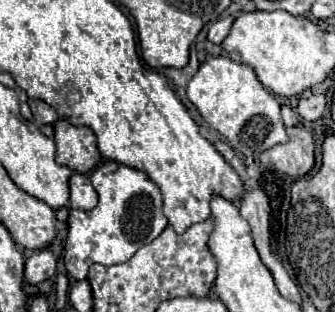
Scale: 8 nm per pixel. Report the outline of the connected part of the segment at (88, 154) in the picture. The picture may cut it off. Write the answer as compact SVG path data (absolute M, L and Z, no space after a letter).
M58 120L54 124L54 142L56 162L68 166L74 172L90 174L100 162L96 136L90 128L72 126L66 120Z

